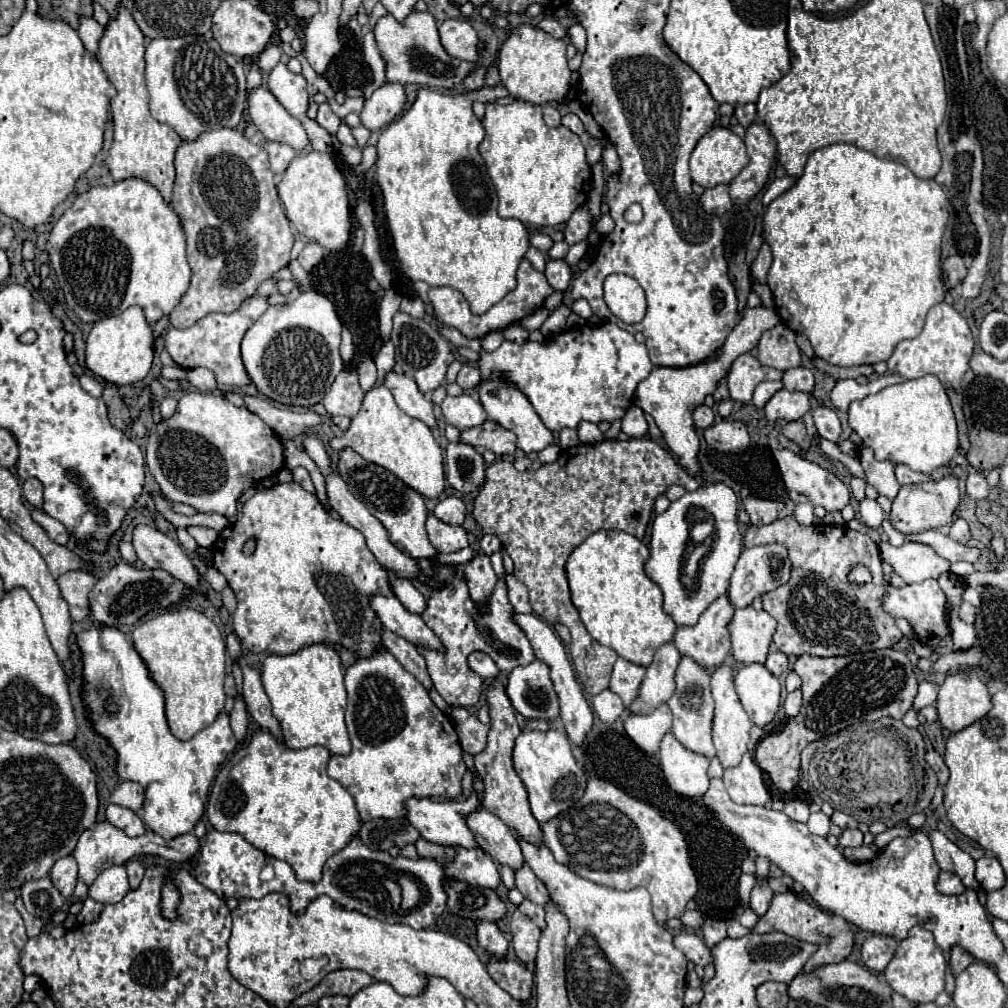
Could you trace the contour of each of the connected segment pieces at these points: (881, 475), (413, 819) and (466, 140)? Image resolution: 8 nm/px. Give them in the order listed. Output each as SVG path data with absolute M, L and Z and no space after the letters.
M869 447L859 451L859 461L861 461L861 467L865 471L867 483L873 485L879 491L879 495L893 501L901 489L895 473L893 473L893 469L895 469L893 463L891 461L877 461Z
M475 792L471 793L463 803L459 801L433 801L429 797L409 797L405 801L405 811L409 823L421 833L423 839L437 843L437 845L451 845L451 847L477 847L469 827L465 825L463 817L478 807L479 801Z
M502 84L497 85L497 87L488 87L488 92L482 89L460 95L443 95L443 93L433 91L433 89L423 87L423 89L417 91L417 97L415 97L415 103L411 105L411 109L405 115L401 115L399 119L395 119L381 133L381 137L377 141L379 159L377 159L375 181L377 181L377 185L381 187L381 193L383 193L387 225L389 231L391 231L391 237L393 237L397 259L401 263L401 271L411 281L425 281L425 283L429 283L433 287L437 287L437 285L451 285L453 289L457 289L457 291L461 291L465 295L465 299L467 299L467 303L469 303L469 307L471 307L471 311L475 315L483 315L487 309L491 309L495 303L499 303L509 291L515 289L515 285L517 285L517 281L515 281L517 265L523 259L525 251L529 249L529 231L525 229L525 225L519 219L503 219L503 217L497 215L497 191L495 191L495 187L491 183L491 177L487 175L487 167L483 163L483 157L479 155L479 143L483 141L485 129L483 129L481 121L473 113L473 103L475 103L475 100L497 100L507 96L511 96L511 94Z

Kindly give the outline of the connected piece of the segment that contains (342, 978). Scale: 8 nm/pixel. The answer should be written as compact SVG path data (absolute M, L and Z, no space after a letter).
M355 969L333 971L333 973L327 973L325 979L315 989L311 989L309 993L303 993L301 997L297 997L293 1001L293 1005L295 1007L313 1005L323 995L347 995L347 997L353 997L359 989L363 989L363 987L367 987L371 983L373 983L373 977L369 977L363 971L355 971Z

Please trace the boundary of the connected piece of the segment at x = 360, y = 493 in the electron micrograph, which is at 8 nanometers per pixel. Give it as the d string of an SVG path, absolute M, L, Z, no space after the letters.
M343 449L339 455L339 475L349 483L351 493L371 511L371 515L383 523L383 527L389 531L391 543L395 543L405 555L411 555L413 559L433 559L439 555L427 539L425 521L429 511L425 507L423 495L413 491L387 469L375 463L367 463L359 453L351 449Z

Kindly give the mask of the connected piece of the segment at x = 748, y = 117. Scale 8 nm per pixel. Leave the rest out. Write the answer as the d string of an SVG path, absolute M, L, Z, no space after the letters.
M747 103L747 105L737 107L737 109L735 109L735 117L737 117L737 121L739 121L743 127L751 125L751 123L755 121L755 105L753 105L753 103Z

